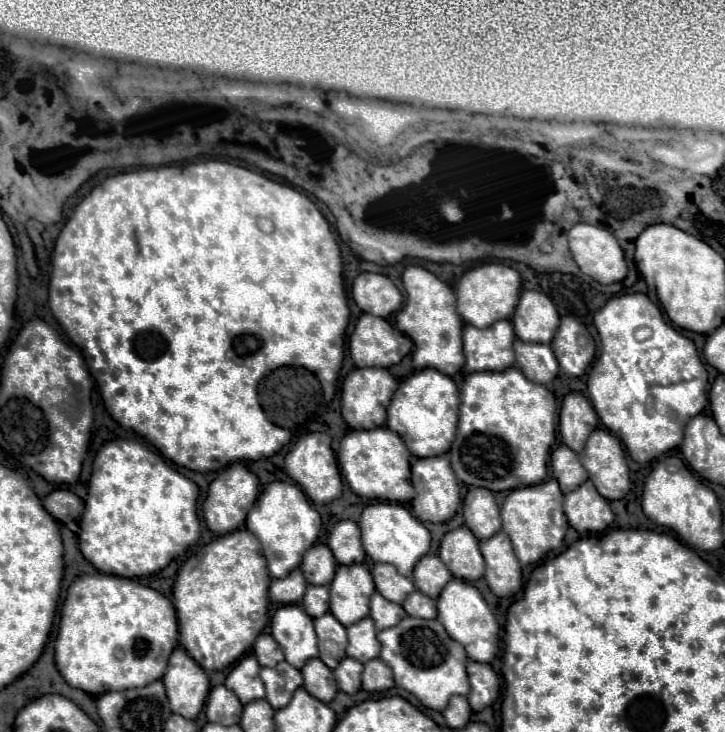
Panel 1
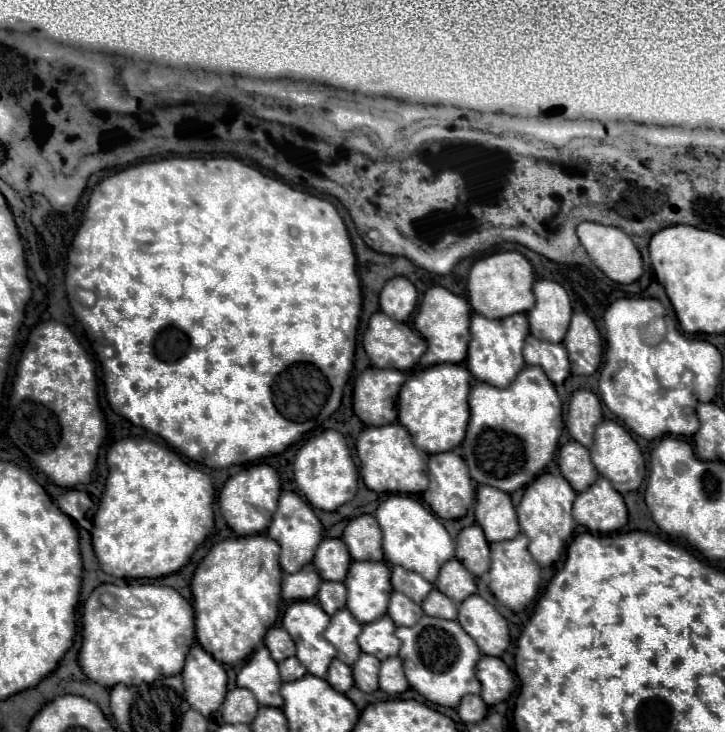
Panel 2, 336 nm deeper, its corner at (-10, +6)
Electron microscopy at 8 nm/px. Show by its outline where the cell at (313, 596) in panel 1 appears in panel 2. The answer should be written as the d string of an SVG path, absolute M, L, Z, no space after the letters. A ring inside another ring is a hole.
M323 582L317 594L321 608L329 616L333 616L339 608L345 608L345 598L347 598L347 588L343 582Z

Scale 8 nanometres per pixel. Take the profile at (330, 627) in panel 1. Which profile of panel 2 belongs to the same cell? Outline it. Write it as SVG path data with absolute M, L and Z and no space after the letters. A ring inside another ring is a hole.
M343 608L335 616L331 616L325 636L331 644L335 644L337 658L343 660L347 666L351 666L361 654L361 648L357 644L359 632L361 632L361 624L351 616L351 612L347 608Z

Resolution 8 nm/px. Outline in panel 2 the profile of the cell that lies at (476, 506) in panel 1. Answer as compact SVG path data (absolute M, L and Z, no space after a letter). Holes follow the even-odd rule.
M477 488L475 518L477 524L483 528L487 542L513 540L519 534L519 522L511 496L507 492L499 492L497 488Z

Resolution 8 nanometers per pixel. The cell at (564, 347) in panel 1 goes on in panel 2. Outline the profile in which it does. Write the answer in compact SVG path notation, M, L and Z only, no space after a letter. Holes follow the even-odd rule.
M575 312L571 318L571 326L565 334L563 346L569 352L571 372L589 376L593 374L603 360L603 344L601 334L595 322L585 312Z

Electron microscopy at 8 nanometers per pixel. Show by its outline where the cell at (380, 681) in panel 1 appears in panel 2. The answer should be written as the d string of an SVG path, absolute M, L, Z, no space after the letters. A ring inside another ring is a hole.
M393 656L381 662L381 672L379 672L379 688L387 694L403 694L409 688L409 682L403 674L403 664L401 658Z

